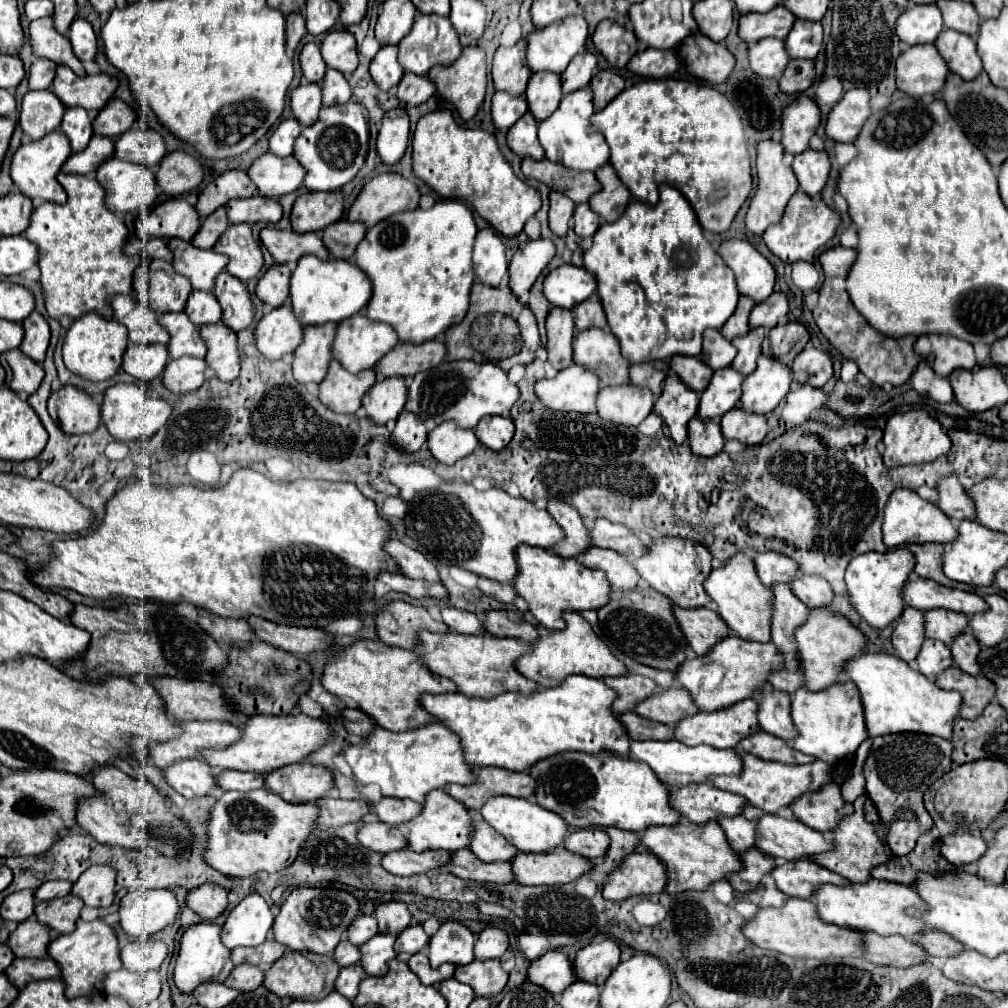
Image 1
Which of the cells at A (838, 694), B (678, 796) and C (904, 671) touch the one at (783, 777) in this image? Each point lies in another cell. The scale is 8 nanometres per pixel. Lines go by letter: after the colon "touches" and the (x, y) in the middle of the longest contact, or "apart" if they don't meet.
A: touches (825, 761)
B: touches (727, 791)
C: apart

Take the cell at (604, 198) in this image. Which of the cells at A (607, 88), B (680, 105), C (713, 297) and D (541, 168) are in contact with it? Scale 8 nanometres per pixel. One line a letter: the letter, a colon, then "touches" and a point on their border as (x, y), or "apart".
A: apart
B: touches (620, 178)
C: touches (617, 218)
D: touches (601, 186)

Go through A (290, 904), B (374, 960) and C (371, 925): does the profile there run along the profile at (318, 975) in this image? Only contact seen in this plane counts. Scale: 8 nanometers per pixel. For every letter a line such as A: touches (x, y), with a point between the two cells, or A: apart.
A: touches (309, 951)
B: apart
C: apart

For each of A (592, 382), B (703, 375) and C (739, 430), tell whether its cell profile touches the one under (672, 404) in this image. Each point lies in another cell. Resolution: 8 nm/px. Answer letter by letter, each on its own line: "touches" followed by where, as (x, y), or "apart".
A: apart
B: touches (684, 381)
C: apart

